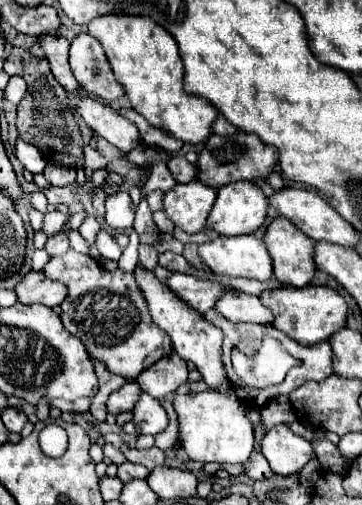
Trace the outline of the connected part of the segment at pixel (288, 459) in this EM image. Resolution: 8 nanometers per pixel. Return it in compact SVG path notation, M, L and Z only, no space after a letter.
M278 424L266 432L262 440L262 454L274 474L292 476L312 460L314 450L312 444L294 434L288 424Z

